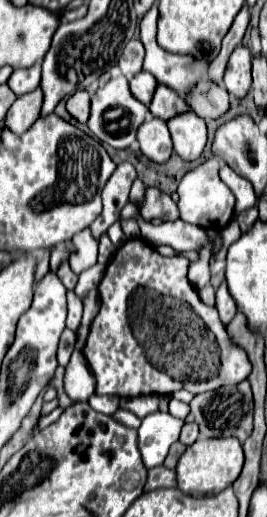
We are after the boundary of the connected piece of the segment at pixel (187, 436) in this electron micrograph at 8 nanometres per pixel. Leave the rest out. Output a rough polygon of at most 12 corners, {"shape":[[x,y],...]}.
{"shape":[[183,424],[179,440],[185,446],[197,440],[197,424]]}

